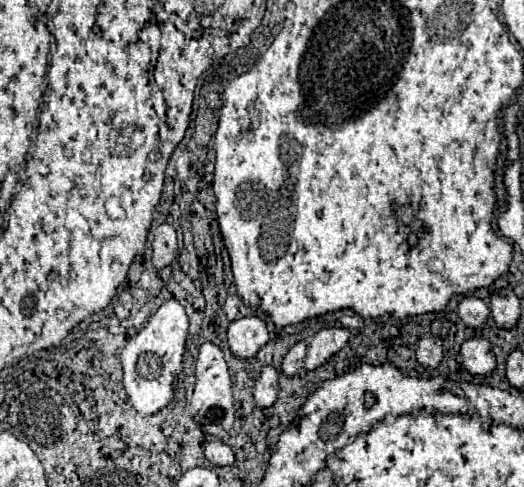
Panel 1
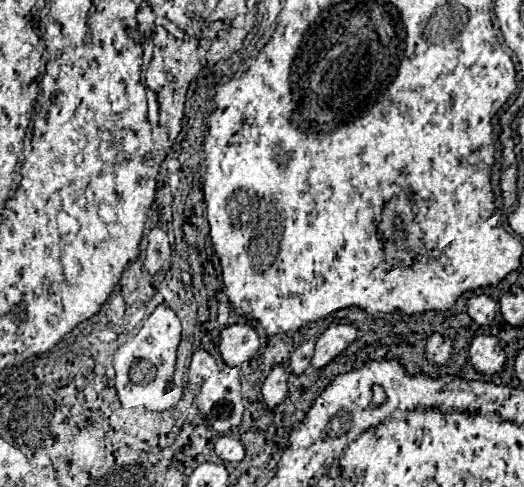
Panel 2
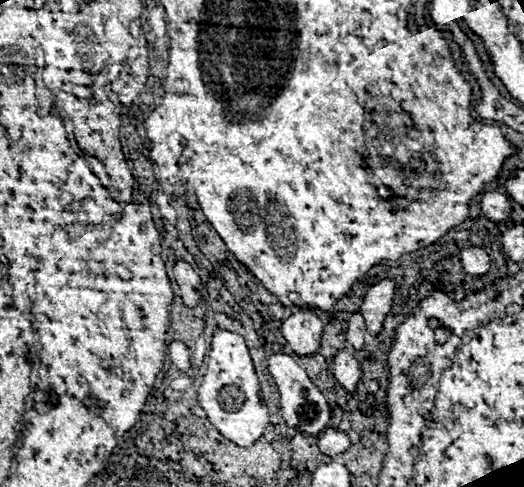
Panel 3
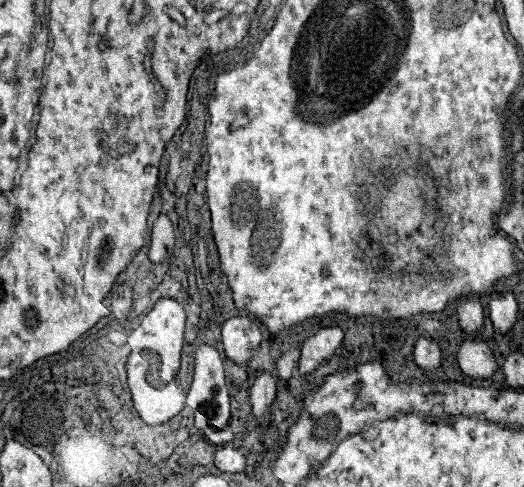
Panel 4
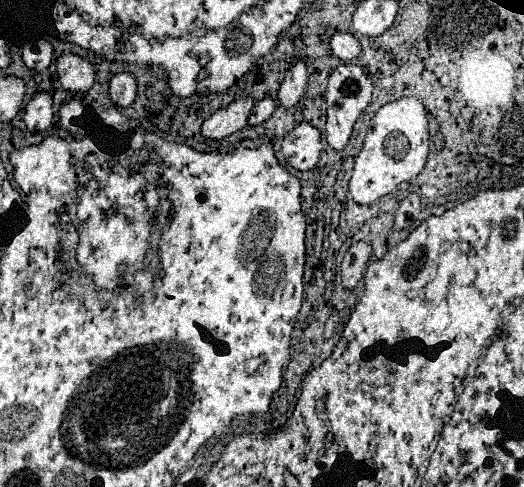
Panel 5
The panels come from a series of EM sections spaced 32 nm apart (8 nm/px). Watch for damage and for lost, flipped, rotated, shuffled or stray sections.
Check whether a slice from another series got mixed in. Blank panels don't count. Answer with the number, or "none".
none

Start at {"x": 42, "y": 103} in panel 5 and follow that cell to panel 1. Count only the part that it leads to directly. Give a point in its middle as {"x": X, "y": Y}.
{"x": 505, "y": 304}

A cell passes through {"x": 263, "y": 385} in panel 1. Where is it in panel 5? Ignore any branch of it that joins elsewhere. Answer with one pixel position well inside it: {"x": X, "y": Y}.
{"x": 293, "y": 86}

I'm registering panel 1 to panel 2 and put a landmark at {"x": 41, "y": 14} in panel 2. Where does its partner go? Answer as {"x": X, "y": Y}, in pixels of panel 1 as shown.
{"x": 49, "y": 9}

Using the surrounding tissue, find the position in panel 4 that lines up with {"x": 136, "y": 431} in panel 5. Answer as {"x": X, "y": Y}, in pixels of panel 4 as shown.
{"x": 337, "y": 26}

